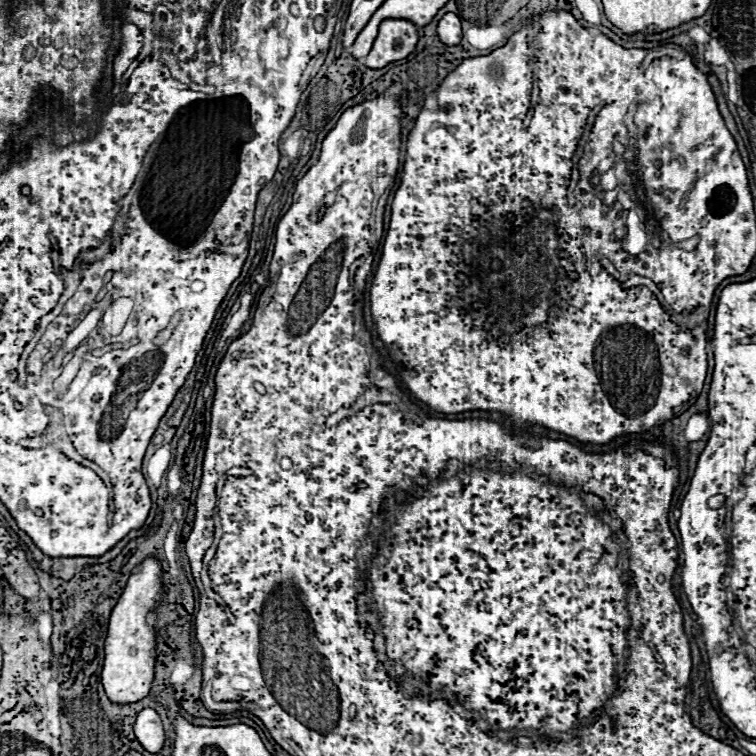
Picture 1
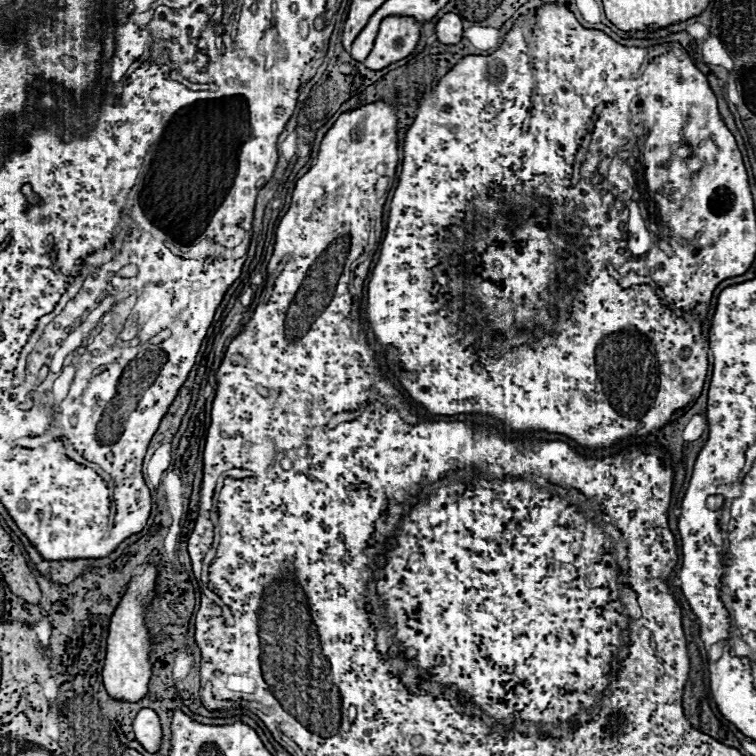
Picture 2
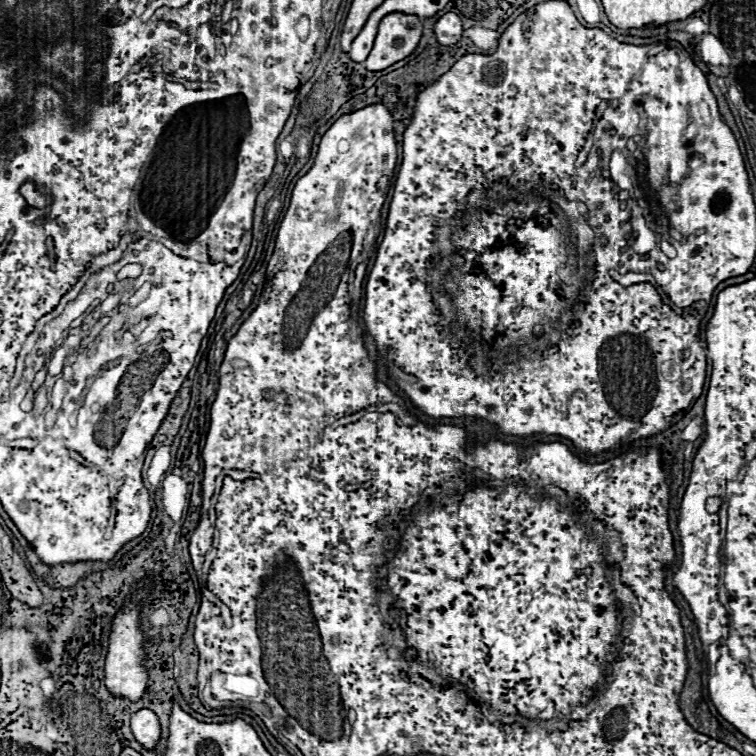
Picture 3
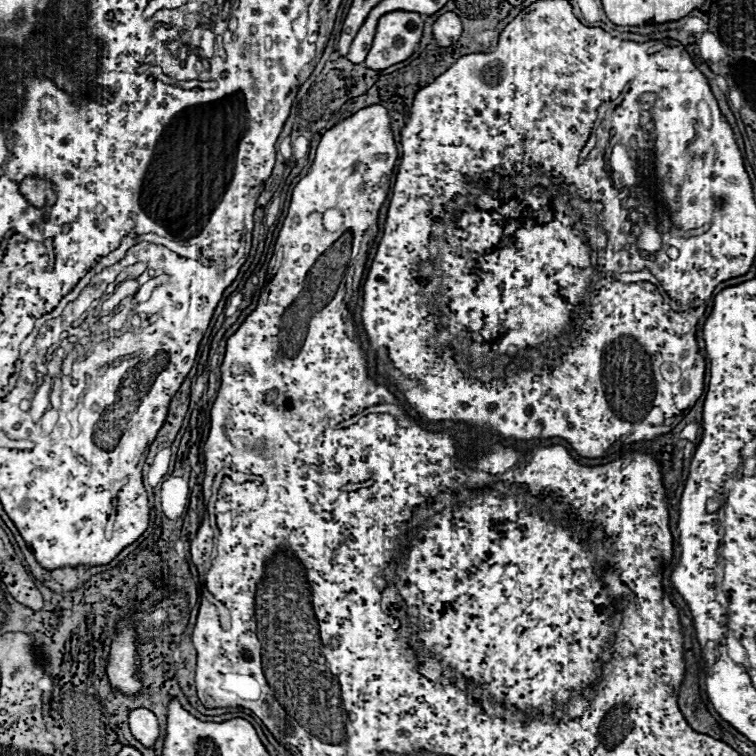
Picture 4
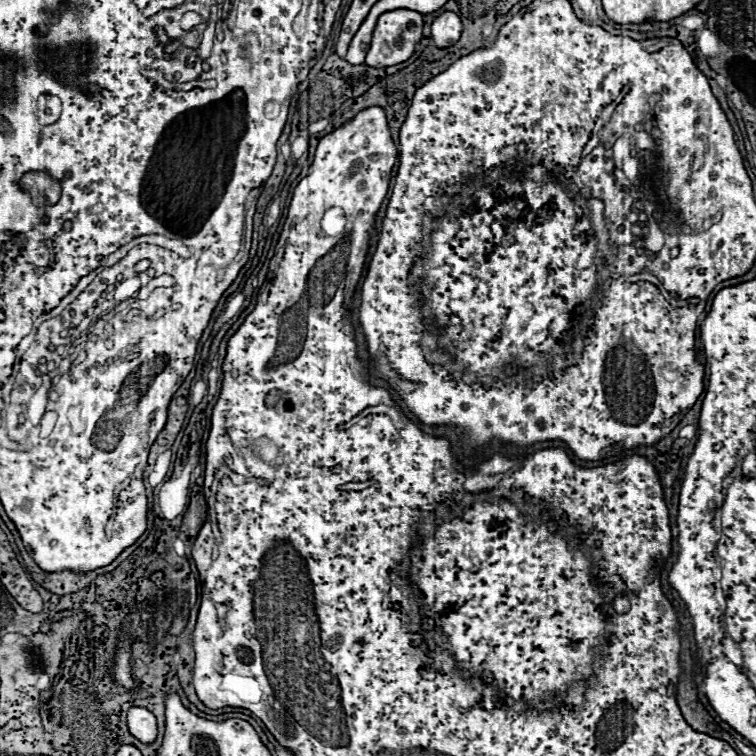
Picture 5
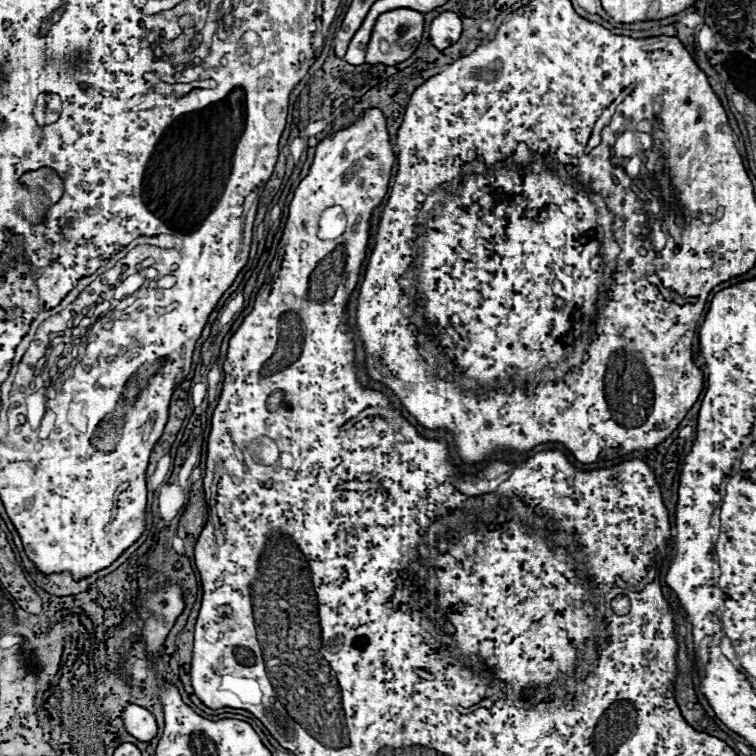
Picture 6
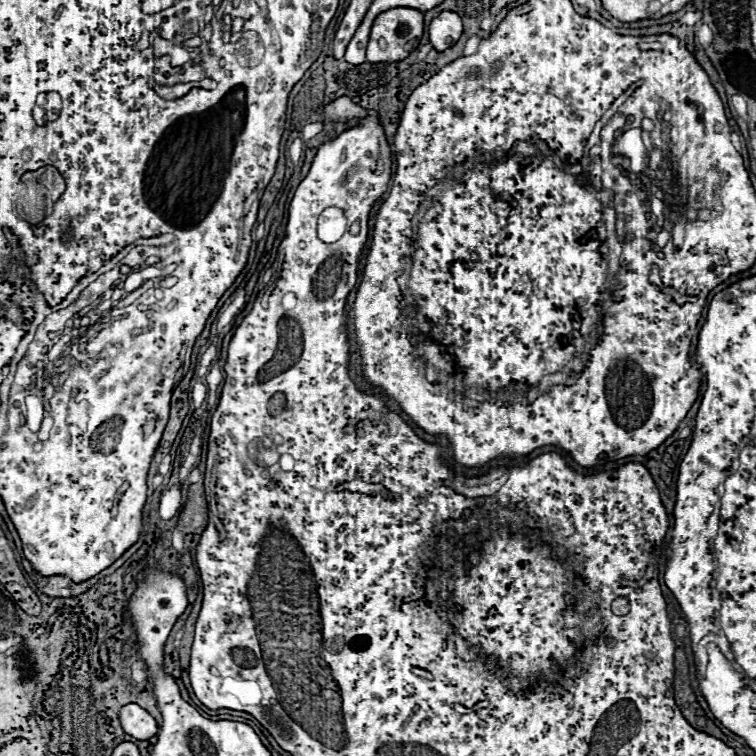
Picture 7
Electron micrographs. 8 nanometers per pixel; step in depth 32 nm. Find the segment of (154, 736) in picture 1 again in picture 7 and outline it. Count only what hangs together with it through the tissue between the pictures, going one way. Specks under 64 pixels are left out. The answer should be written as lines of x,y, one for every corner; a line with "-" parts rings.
126,704
120,710
120,722
126,734
138,738
138,740
150,740
156,736
156,720
138,704

